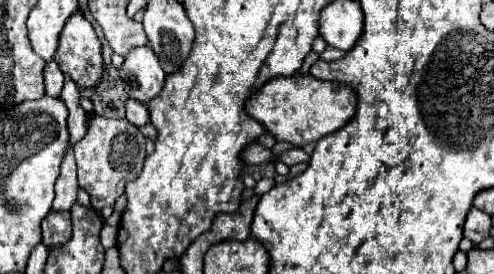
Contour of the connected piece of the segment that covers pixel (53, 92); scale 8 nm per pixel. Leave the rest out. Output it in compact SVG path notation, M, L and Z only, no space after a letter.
M51 60L51 62L45 66L45 94L47 94L47 96L53 96L53 98L59 98L61 88L63 88L63 82L65 82L63 72L59 70L57 62Z

